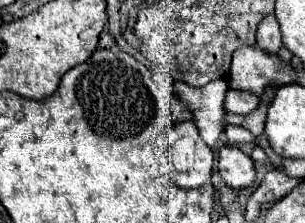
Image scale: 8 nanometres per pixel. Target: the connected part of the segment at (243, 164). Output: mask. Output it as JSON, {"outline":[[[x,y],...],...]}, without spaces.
{"outline":[[[224,145],[218,153],[218,171],[224,183],[232,189],[250,187],[256,179],[254,161],[234,145]]]}

